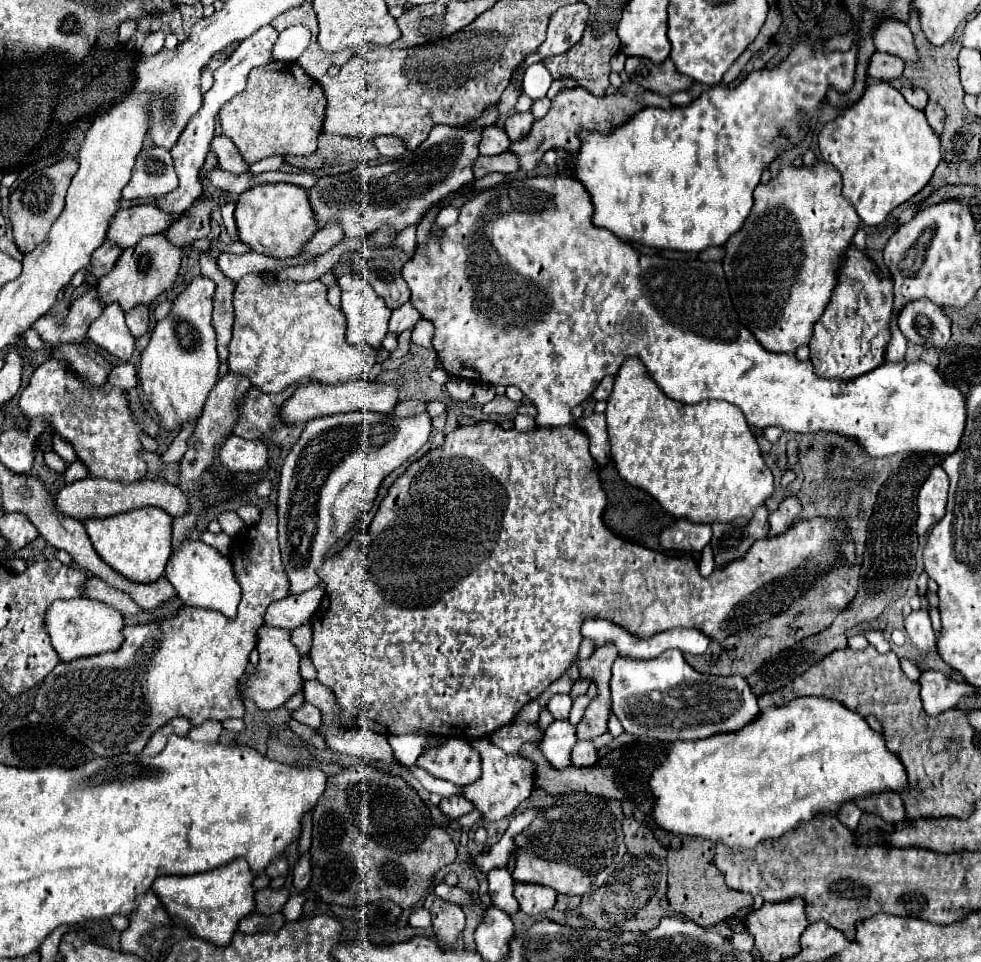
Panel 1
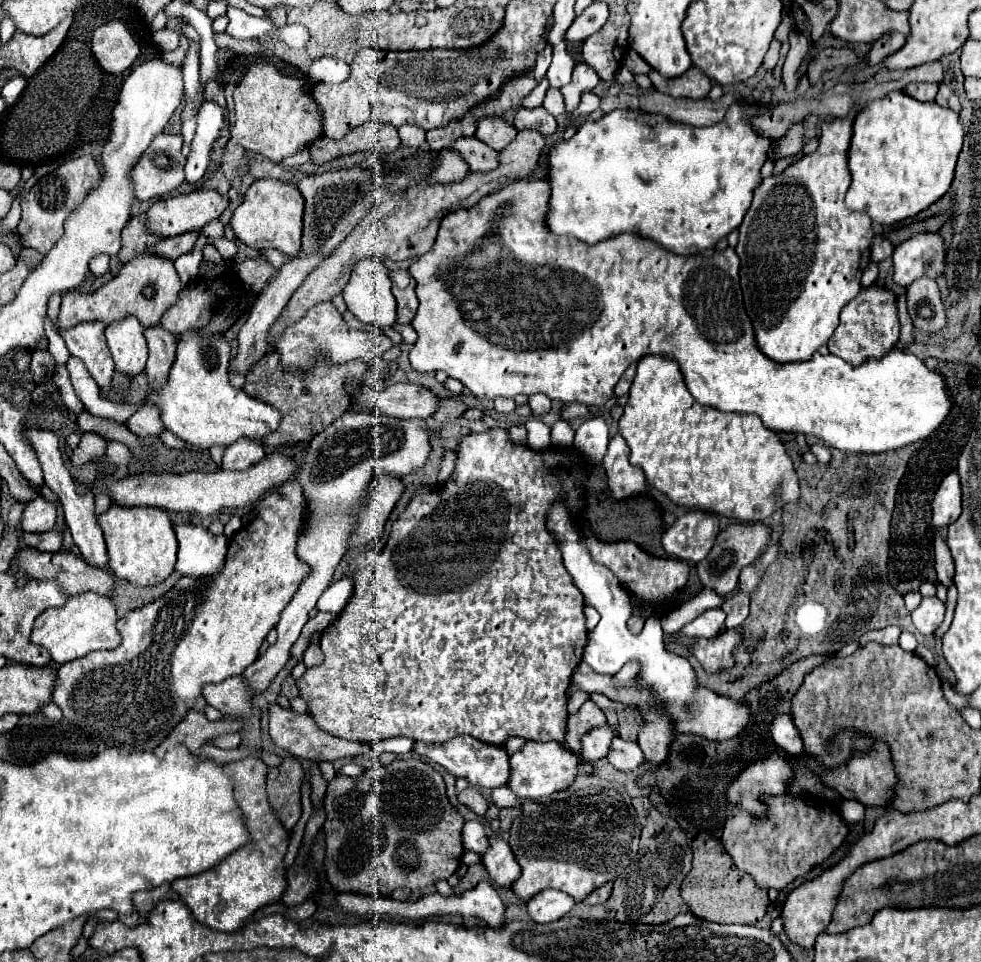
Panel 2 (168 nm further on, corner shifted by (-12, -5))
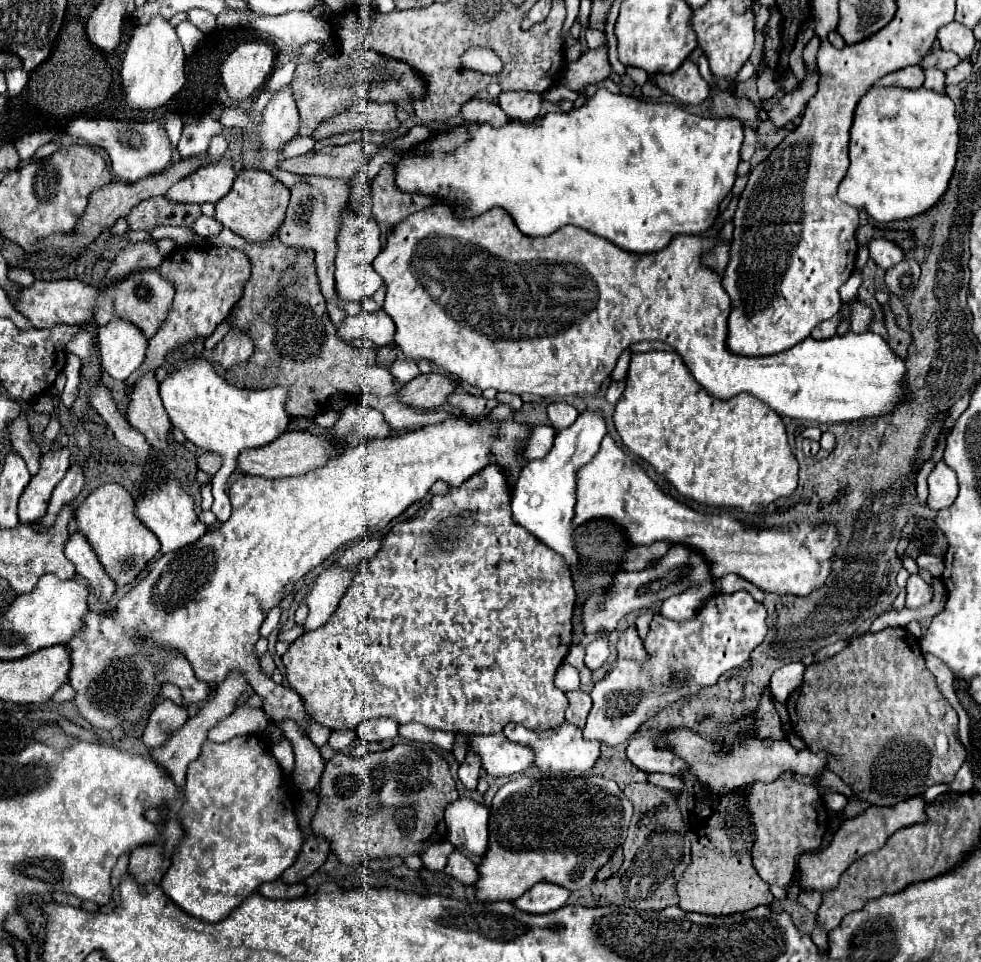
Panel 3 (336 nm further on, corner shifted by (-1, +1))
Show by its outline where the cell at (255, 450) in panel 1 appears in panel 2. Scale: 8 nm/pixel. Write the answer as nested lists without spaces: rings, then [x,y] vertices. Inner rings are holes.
[[[241,438],[225,448],[223,470],[245,470],[251,464],[257,464],[261,456],[265,456],[265,448],[261,444]]]

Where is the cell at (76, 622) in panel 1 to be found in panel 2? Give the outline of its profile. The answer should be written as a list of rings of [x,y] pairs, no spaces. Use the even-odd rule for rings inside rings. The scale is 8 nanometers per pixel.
[[[95,592],[75,594],[75,596],[69,596],[63,606],[49,608],[35,618],[31,642],[37,646],[43,646],[51,654],[53,662],[65,664],[69,660],[81,658],[95,650],[117,648],[121,642],[121,636],[115,628],[115,622],[117,622],[117,612],[111,598],[99,596]]]

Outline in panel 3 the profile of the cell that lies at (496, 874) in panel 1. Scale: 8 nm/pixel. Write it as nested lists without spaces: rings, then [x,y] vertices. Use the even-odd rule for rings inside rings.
[[[458,798],[446,808],[448,840],[456,848],[464,848],[474,856],[484,856],[488,850],[488,808],[470,800]]]

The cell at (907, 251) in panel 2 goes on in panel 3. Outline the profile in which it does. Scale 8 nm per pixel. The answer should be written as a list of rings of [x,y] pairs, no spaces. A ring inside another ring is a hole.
[[[884,238],[872,240],[868,244],[868,250],[870,250],[870,258],[884,270],[890,270],[898,262],[904,260],[904,250],[898,244],[894,244],[890,240],[884,240]]]

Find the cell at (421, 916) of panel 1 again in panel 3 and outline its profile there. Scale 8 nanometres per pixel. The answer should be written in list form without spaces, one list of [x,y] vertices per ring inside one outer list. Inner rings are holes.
[[[454,850],[450,856],[448,856],[448,864],[444,868],[444,872],[452,878],[456,878],[462,886],[476,886],[478,882],[478,870],[476,866],[472,864],[470,858],[466,858],[462,852]]]

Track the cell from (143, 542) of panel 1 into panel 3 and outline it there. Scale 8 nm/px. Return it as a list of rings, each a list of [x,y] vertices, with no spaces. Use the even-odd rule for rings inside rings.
[[[104,484],[96,488],[76,510],[76,520],[78,530],[84,532],[104,570],[118,586],[132,584],[136,576],[146,568],[146,564],[160,552],[156,534],[142,526],[140,518],[136,516],[136,500],[118,484]]]

